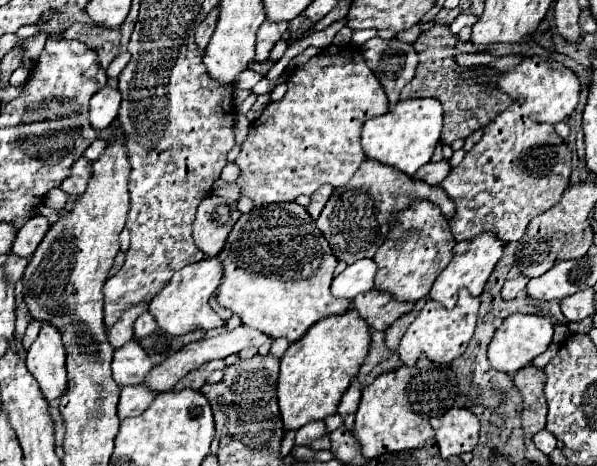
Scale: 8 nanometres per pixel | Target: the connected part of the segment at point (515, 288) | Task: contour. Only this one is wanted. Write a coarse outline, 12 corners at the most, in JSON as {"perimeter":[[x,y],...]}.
{"perimeter":[[524,274],[506,280],[502,288],[504,300],[516,298],[526,288]]}

